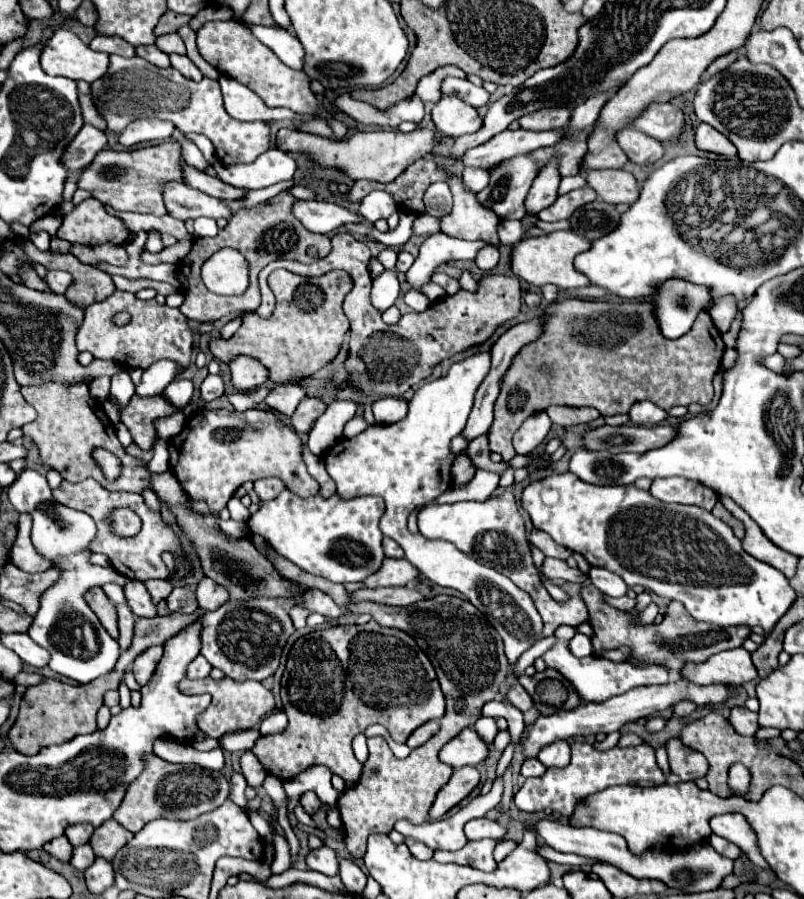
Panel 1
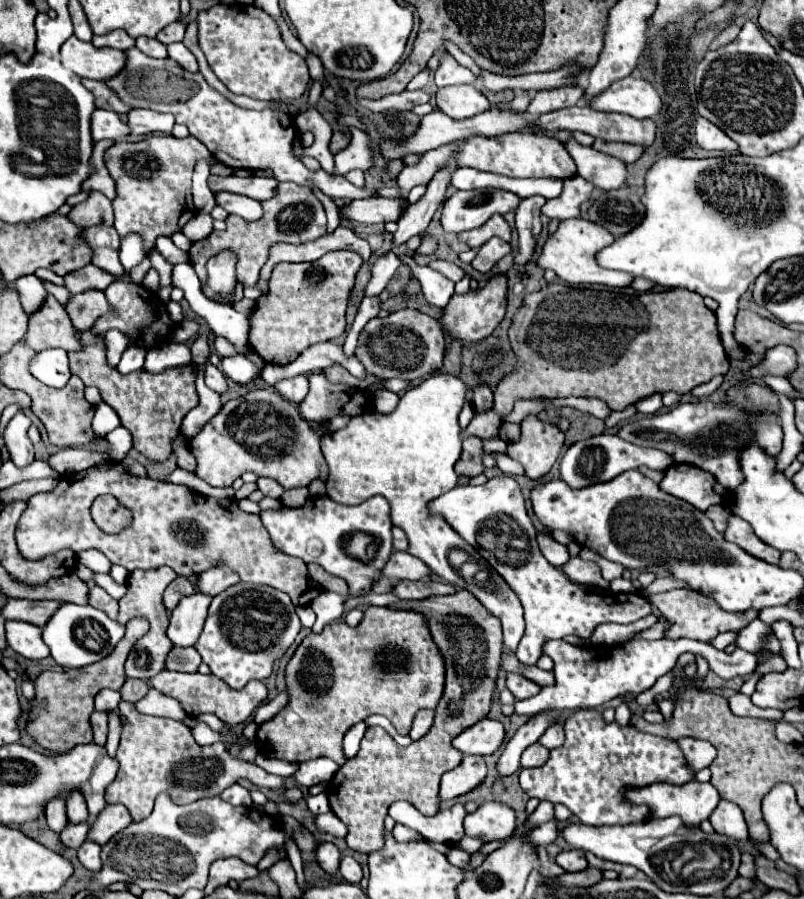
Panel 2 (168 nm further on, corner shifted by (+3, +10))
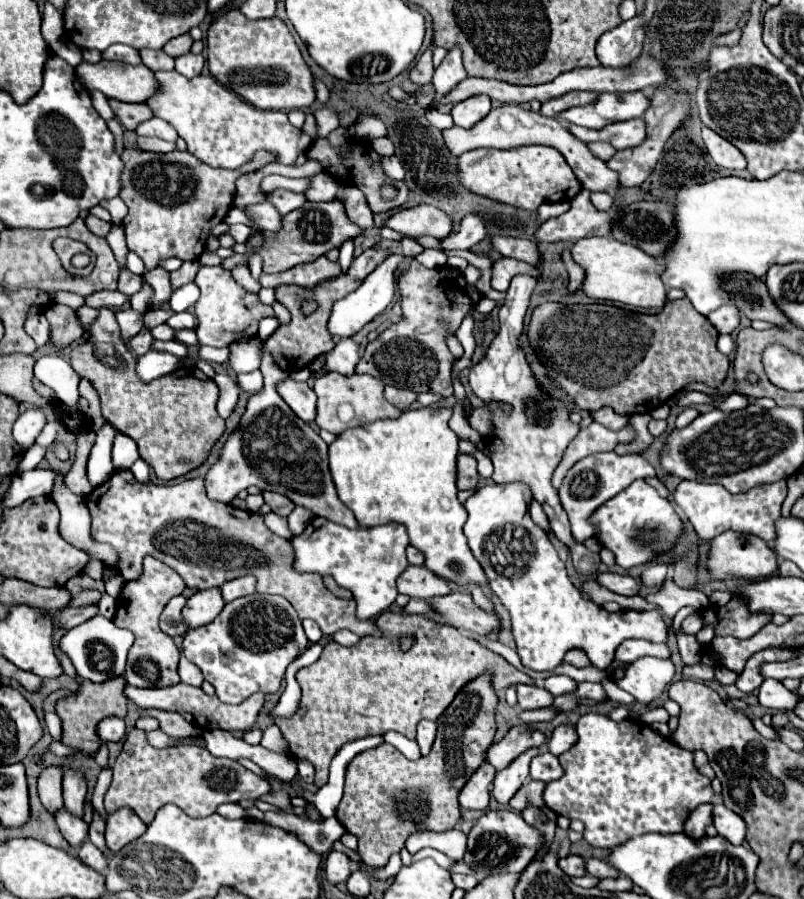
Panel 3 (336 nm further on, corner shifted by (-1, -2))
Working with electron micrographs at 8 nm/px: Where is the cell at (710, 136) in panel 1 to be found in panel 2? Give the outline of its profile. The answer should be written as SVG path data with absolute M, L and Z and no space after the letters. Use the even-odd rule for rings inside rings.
M697 118L695 136L697 136L699 146L705 148L705 150L731 152L731 150L739 148L739 146L735 146L735 142L731 138L727 138L727 134L723 134L723 130L719 130L715 124L711 124L705 118Z

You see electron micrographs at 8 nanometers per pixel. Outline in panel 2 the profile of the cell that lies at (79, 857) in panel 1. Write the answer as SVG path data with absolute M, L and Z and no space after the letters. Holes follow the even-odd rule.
M81 822L81 824L67 824L63 830L61 830L61 842L69 848L79 848L85 838L87 838L87 832L89 832L89 824L87 822Z

